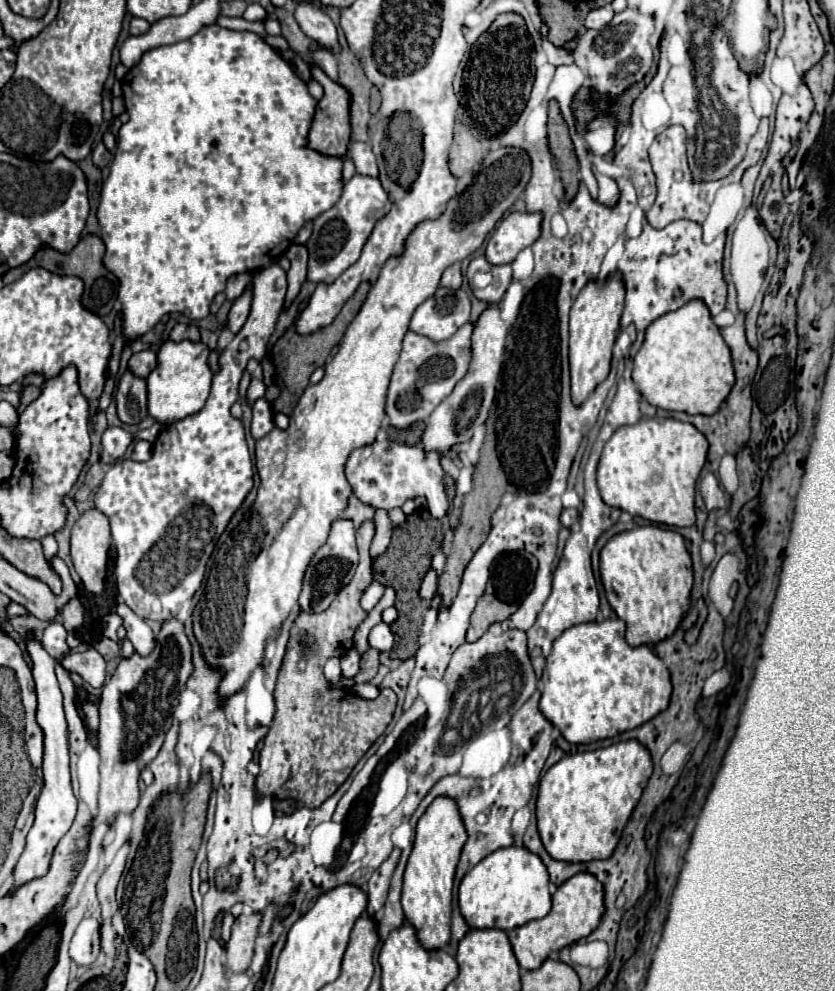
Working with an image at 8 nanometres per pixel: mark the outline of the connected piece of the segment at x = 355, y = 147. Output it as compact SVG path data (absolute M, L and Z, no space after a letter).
M359 141L351 143L351 159L355 163L357 173L371 175L371 177L379 175L377 159L375 159L375 153L373 153L373 149L371 149L369 143L359 143Z

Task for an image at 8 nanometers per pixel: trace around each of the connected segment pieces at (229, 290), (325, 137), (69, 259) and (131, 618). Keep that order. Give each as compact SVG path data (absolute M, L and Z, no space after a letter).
M249 273L233 275L233 277L227 281L227 287L225 287L227 299L237 299L237 297L245 291L245 287L247 287L249 281L251 281L251 275L249 275Z
M317 65L311 67L311 75L323 85L325 95L317 103L315 119L307 137L307 147L327 157L343 157L347 153L351 137L349 95L345 87L331 81Z
M87 235L87 237L83 237L83 239L75 245L73 251L69 251L69 253L57 253L57 251L53 251L53 249L49 249L49 251L43 249L39 255L35 255L35 259L33 259L31 263L23 265L21 269L29 269L29 267L33 267L33 265L39 265L39 267L43 267L43 269L47 269L47 271L51 271L51 273L75 275L75 277L83 279L83 283L85 283L85 291L83 291L83 295L81 295L83 307L85 307L87 311L99 315L99 317L105 317L105 315L113 309L113 301L115 301L115 297L117 297L119 283L117 283L117 277L103 267L103 263L101 263L103 251L105 251L103 241L101 241L97 235Z
M123 601L115 605L115 613L123 619L127 639L133 643L135 651L139 655L149 655L155 647L155 635L149 629L149 625L139 615L135 615L135 611L131 611L131 607L127 607Z

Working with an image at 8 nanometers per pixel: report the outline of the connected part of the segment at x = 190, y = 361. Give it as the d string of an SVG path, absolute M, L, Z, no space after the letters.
M165 341L157 351L157 367L149 375L149 415L159 423L173 423L197 413L211 391L213 371L207 363L210 350L201 341Z

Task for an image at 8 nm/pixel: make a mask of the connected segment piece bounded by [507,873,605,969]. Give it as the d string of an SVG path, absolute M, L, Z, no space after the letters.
M591 873L573 875L567 883L557 887L553 895L553 909L547 917L529 921L507 933L521 969L539 969L551 953L559 953L563 947L587 937L601 923L603 911L603 885Z

